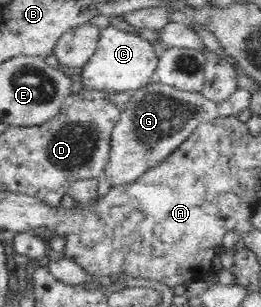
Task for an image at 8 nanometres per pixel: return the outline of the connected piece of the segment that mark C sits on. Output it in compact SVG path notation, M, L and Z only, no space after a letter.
M108 26L102 29L96 55L82 69L79 79L82 87L101 92L125 92L141 89L155 80L160 61L160 51L149 39L143 39L136 33L126 33L117 27Z

